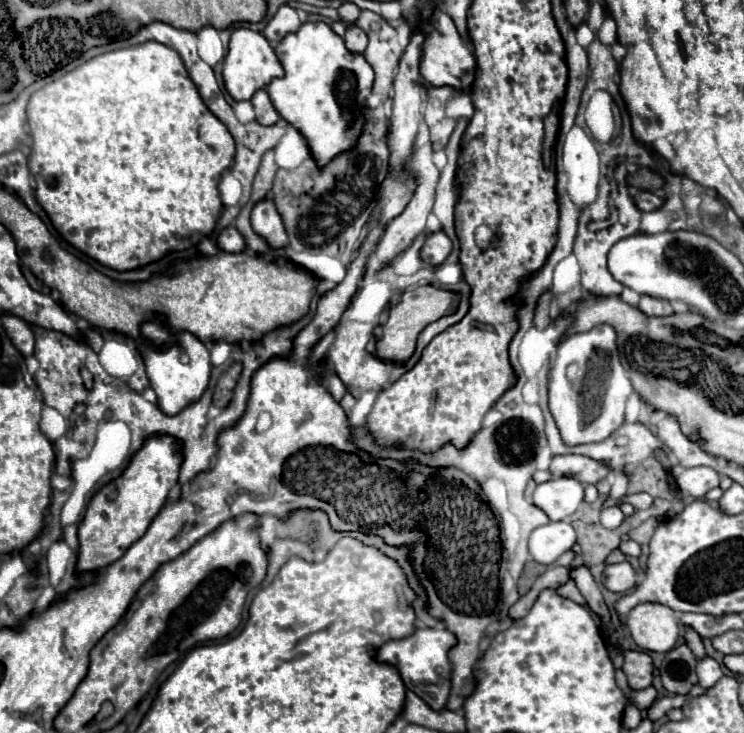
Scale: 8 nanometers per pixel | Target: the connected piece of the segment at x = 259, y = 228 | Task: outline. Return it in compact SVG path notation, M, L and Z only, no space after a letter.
M272 198L260 200L252 210L252 228L272 244L272 248L282 248L288 244L288 236L282 224L282 218L276 210Z

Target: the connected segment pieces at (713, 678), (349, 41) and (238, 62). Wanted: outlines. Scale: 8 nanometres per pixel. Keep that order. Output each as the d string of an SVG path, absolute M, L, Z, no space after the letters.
M704 658L698 662L698 684L704 688L712 688L720 678L722 678L722 668L716 660L712 658Z
M348 26L346 30L346 36L344 36L344 42L346 42L346 48L354 54L362 54L368 46L368 36L364 30L360 30L358 26Z
M236 28L230 38L222 74L224 74L224 86L226 86L228 94L236 102L240 102L240 100L250 100L256 90L266 88L270 84L270 80L280 78L284 74L284 70L272 50L272 46L260 32L254 32L250 28Z

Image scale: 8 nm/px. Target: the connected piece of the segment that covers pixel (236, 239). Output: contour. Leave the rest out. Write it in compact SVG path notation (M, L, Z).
M228 226L218 236L218 248L226 250L226 252L242 252L246 248L246 242L234 226Z

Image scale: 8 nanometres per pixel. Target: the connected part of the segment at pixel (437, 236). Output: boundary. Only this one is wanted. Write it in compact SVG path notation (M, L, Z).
M434 232L426 236L424 246L420 250L420 258L432 266L438 266L448 258L450 252L452 252L450 238L444 232Z

